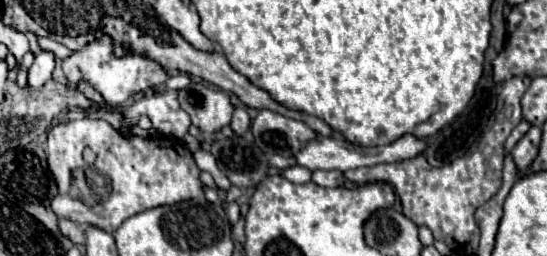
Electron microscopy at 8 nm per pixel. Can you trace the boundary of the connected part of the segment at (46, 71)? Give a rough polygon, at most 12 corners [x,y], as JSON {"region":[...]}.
{"region":[[50,51],[36,55],[28,87],[44,87],[54,71]]}

